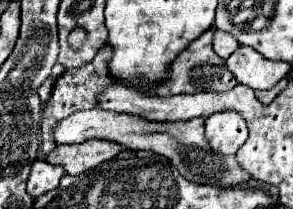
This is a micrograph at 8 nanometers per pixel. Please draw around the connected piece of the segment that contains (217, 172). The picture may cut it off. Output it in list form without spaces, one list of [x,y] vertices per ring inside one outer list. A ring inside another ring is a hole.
[[[96,107],[90,111],[78,111],[66,117],[54,129],[56,143],[82,143],[92,137],[116,141],[122,147],[132,149],[132,151],[144,149],[144,151],[164,155],[188,181],[194,181],[194,183],[228,187],[228,185],[250,179],[250,175],[240,169],[234,157],[224,157],[218,153],[214,155],[214,151],[208,147],[208,141],[204,139],[204,119],[162,123],[162,121],[144,121],[138,115],[126,115],[126,113],[116,113],[116,111],[106,111],[106,109]]]

